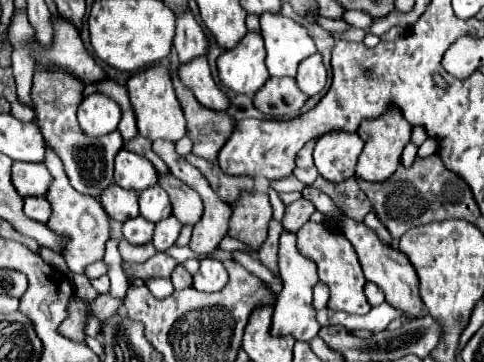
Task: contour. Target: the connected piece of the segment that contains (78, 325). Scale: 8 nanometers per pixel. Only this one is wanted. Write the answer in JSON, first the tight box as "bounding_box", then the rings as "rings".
{"bounding_box":[59,297,86,341],"rings":[[[72,297],[69,301],[67,309],[67,319],[65,323],[59,325],[59,333],[71,341],[85,341],[85,321],[86,314],[84,305],[85,302],[77,297]]]}

